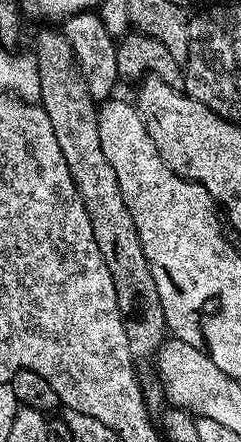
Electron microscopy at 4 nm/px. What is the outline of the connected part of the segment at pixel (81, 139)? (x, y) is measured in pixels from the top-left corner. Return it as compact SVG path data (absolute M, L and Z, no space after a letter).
M47 29L51 30L43 30L36 36L35 47L33 47L37 72L41 80L38 105L42 106L43 111L49 116L49 124L53 124L57 144L61 147L61 156L65 156L65 164L69 164L73 184L77 184L77 192L85 204L85 212L89 212L97 248L101 248L101 256L105 256L105 268L109 268L109 276L113 276L113 288L117 292L117 308L123 317L125 336L129 336L131 357L136 360L142 358L151 360L158 354L159 347L163 345L165 335L168 333L167 321L161 308L161 296L157 296L157 284L153 280L149 260L145 260L145 248L141 248L141 236L137 236L137 224L133 224L133 216L129 208L125 208L125 196L121 196L121 184L117 184L117 172L113 172L113 164L109 164L104 150L101 149L97 103L89 92L89 84L81 72L81 64L77 64L73 44L69 44L62 29Z

